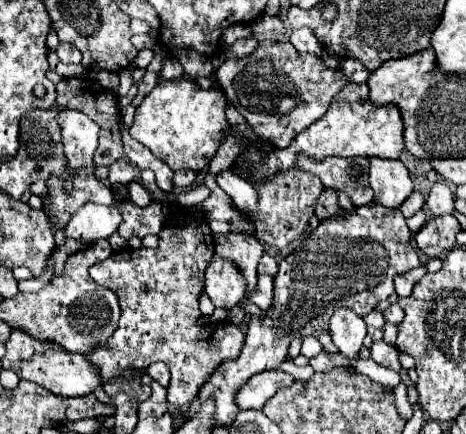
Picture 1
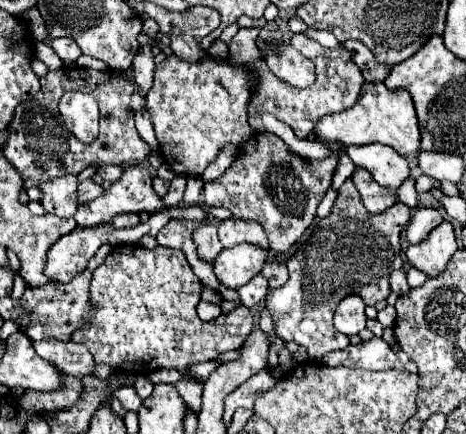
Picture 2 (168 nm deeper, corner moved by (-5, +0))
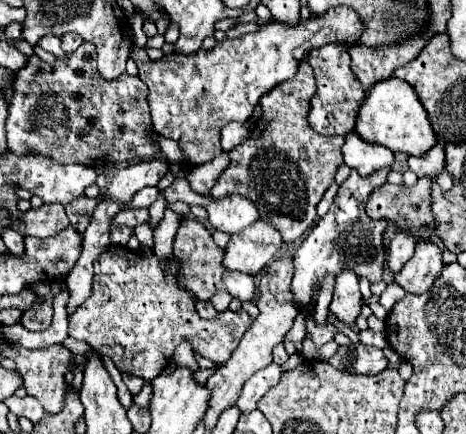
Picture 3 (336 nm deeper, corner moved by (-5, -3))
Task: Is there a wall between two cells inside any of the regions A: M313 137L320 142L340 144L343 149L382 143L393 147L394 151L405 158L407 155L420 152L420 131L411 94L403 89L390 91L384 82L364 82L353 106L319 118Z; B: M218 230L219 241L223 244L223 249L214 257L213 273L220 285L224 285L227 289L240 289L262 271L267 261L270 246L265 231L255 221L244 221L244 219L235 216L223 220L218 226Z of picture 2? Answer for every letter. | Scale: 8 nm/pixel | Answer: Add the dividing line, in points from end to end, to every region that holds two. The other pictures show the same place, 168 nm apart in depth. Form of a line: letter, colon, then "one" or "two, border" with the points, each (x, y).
A: one
B: two, border (223, 248), (248, 242), (260, 246), (267, 251)

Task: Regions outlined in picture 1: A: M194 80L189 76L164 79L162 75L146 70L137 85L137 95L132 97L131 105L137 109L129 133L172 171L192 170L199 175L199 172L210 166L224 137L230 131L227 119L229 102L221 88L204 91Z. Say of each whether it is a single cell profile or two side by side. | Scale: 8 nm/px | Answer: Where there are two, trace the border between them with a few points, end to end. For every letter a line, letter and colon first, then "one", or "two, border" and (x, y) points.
A: two, border (158, 74), (155, 84), (136, 107)

